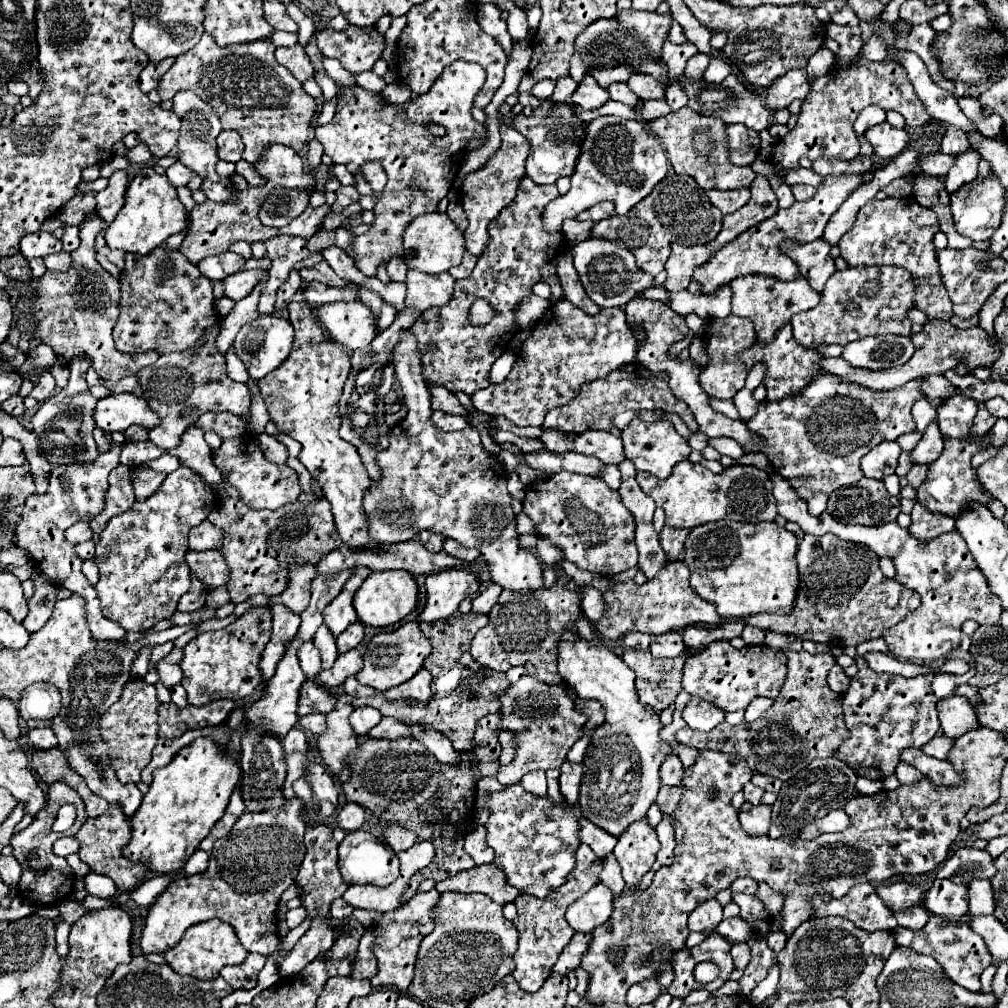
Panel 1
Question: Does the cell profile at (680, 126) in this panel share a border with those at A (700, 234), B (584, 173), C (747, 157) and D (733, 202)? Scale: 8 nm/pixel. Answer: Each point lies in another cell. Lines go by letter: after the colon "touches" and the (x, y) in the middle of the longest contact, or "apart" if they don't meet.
A: touches (691, 177)
B: touches (654, 135)
C: touches (728, 151)
D: touches (727, 189)

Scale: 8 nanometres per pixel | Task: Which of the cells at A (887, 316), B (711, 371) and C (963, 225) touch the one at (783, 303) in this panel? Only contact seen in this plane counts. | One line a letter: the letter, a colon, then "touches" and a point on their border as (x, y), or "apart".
A: touches (807, 309)
B: touches (749, 319)
C: apart

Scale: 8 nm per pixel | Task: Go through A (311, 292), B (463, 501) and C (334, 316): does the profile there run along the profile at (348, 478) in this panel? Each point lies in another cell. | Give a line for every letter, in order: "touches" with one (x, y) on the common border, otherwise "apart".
A: touches (321, 283)
B: touches (365, 512)
C: touches (327, 333)

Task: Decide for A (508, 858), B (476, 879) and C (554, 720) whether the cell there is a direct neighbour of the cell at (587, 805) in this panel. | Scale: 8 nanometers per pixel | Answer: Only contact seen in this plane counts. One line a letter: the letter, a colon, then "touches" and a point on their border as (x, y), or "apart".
A: touches (580, 809)
B: apart
C: touches (568, 686)

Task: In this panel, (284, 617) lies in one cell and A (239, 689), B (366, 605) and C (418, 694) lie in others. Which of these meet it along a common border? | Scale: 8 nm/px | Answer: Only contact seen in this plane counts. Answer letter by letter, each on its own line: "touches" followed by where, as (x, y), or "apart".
A: touches (266, 645)
B: apart
C: apart

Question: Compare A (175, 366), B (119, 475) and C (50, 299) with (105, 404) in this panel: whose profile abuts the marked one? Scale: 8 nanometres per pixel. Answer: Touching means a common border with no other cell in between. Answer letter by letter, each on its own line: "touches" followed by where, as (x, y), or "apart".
A: touches (152, 411)
B: apart
C: touches (127, 391)

